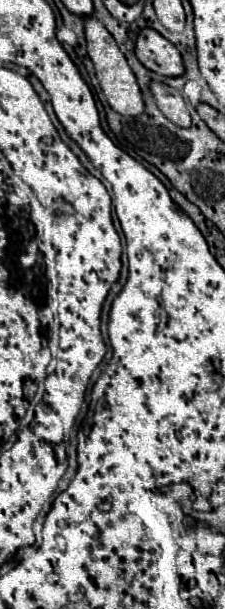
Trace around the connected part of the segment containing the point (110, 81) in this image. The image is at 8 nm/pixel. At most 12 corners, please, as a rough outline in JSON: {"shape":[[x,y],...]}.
{"shape":[[85,17],[85,41],[111,109],[143,113],[137,79],[113,35]]}

